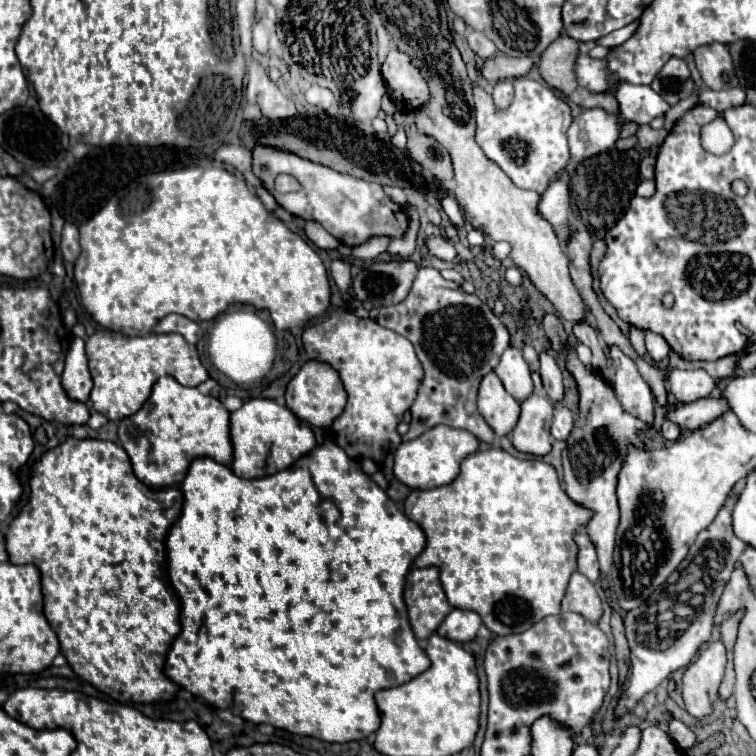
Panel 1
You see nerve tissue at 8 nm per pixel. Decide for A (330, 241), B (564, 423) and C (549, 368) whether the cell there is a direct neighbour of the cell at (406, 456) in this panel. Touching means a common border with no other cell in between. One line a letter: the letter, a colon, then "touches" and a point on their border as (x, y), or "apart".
A: apart
B: apart
C: apart

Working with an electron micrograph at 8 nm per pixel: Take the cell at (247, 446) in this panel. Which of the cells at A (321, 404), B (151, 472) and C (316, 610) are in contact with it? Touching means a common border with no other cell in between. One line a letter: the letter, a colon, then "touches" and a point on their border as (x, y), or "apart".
A: touches (297, 415)
B: touches (230, 439)
C: touches (242, 476)

